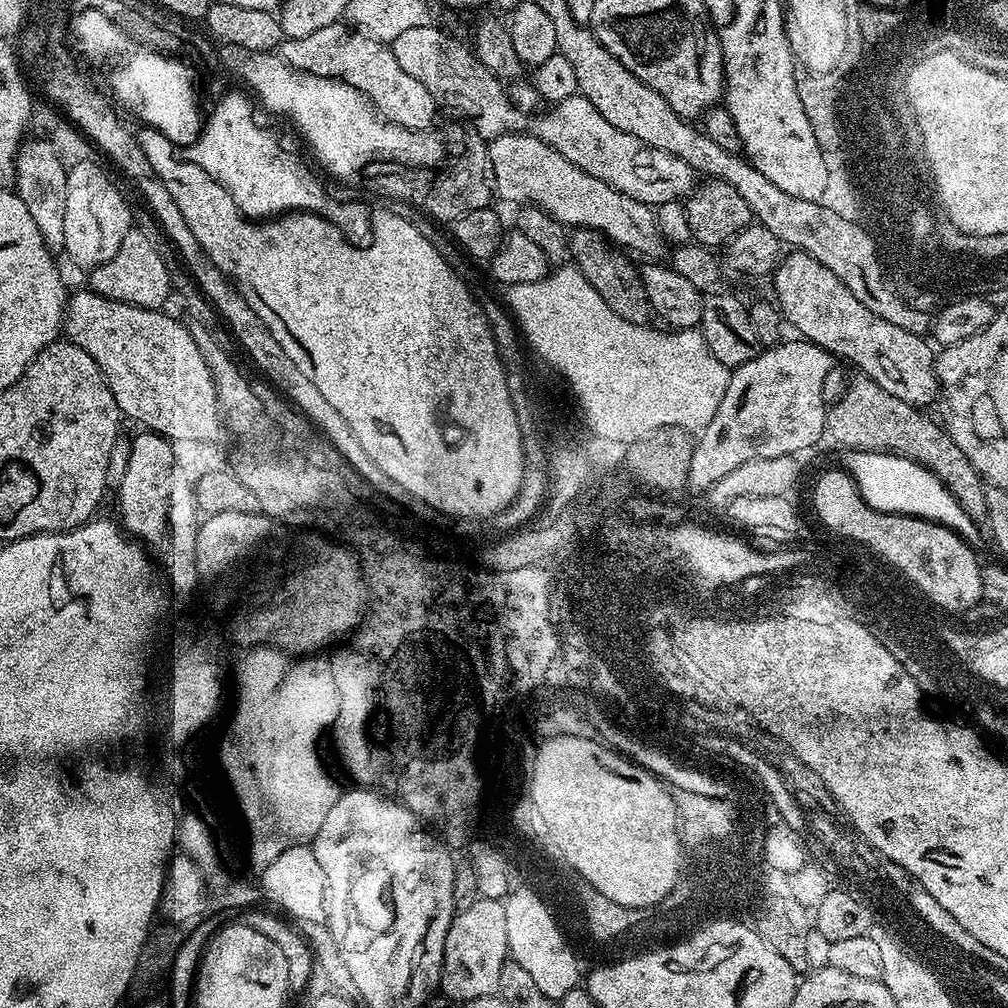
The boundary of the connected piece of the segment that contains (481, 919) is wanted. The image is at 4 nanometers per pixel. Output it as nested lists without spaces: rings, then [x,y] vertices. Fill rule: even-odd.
[[[477,898],[473,904],[453,915],[452,925],[446,934],[444,966],[440,975],[443,995],[457,1002],[467,1002],[499,993],[504,965],[510,960],[504,905],[504,900]]]

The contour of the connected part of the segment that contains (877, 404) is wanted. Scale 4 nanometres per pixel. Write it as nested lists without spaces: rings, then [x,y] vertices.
[[[859,378],[860,380],[856,380],[852,385],[849,386],[848,389],[845,390],[844,393],[841,394],[840,397],[836,400],[836,405],[829,407],[826,412],[826,432],[830,437],[833,436],[834,439],[840,443],[839,447],[841,449],[856,449],[860,452],[877,452],[882,455],[894,455],[894,456],[902,456],[908,460],[913,460],[920,467],[924,467],[926,471],[930,474],[934,475],[944,484],[946,490],[950,492],[957,500],[959,506],[969,515],[970,519],[976,525],[983,525],[988,518],[988,507],[986,506],[986,498],[984,497],[984,493],[986,491],[985,484],[986,481],[983,476],[980,475],[980,472],[976,467],[970,462],[970,458],[966,458],[966,454],[962,454],[962,450],[958,450],[958,446],[954,442],[954,438],[952,437],[952,433],[948,431],[947,427],[935,424],[934,421],[931,420],[930,417],[927,416],[927,411],[921,410],[915,404],[907,404],[906,402],[902,402],[902,398],[894,398],[894,394],[886,394],[886,390],[882,390],[882,386],[878,386],[872,380],[867,378]]]

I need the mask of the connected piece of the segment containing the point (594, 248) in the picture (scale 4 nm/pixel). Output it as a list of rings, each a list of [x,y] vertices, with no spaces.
[[[593,228],[575,229],[570,236],[570,256],[575,267],[579,268],[615,314],[634,324],[649,323],[652,311],[644,283],[640,280],[640,268],[632,265],[623,251],[613,247],[604,233],[595,232]]]

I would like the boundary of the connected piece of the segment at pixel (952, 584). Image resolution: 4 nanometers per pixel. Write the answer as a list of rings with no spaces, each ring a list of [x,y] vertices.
[[[833,466],[829,472],[821,474],[811,485],[816,492],[816,507],[820,516],[840,532],[848,532],[856,540],[864,540],[878,554],[888,556],[900,564],[908,577],[916,580],[916,585],[931,590],[941,603],[949,606],[971,604],[974,608],[981,603],[982,578],[981,562],[976,561],[974,553],[968,549],[967,539],[961,539],[951,529],[932,520],[923,520],[916,516],[897,515],[894,512],[880,512],[868,505],[858,486],[848,471]]]

